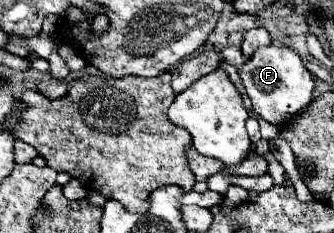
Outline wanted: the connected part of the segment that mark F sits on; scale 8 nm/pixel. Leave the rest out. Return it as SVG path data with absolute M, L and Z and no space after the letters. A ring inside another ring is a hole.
M267 45L259 47L259 51L253 53L253 57L247 59L243 69L239 71L245 91L253 103L253 111L273 123L279 125L285 119L297 115L303 107L307 107L313 99L313 75L303 65L301 55L287 45Z

